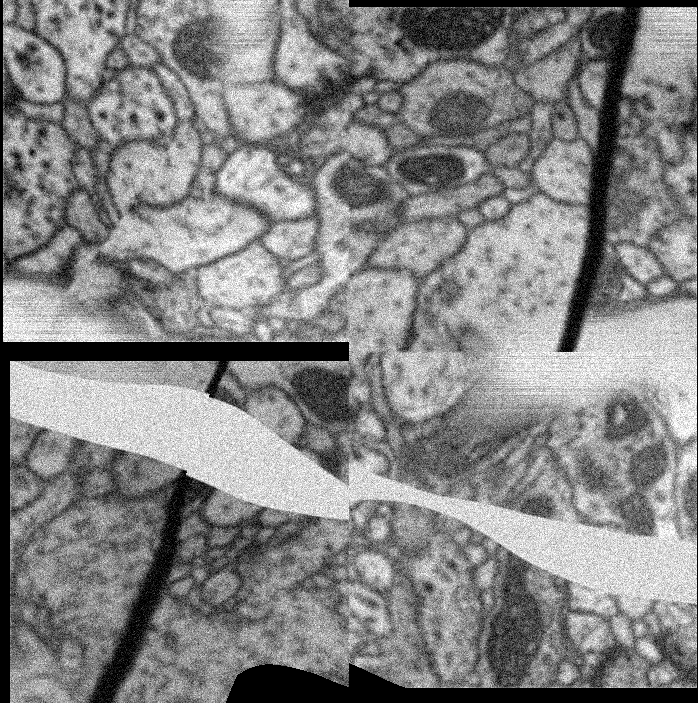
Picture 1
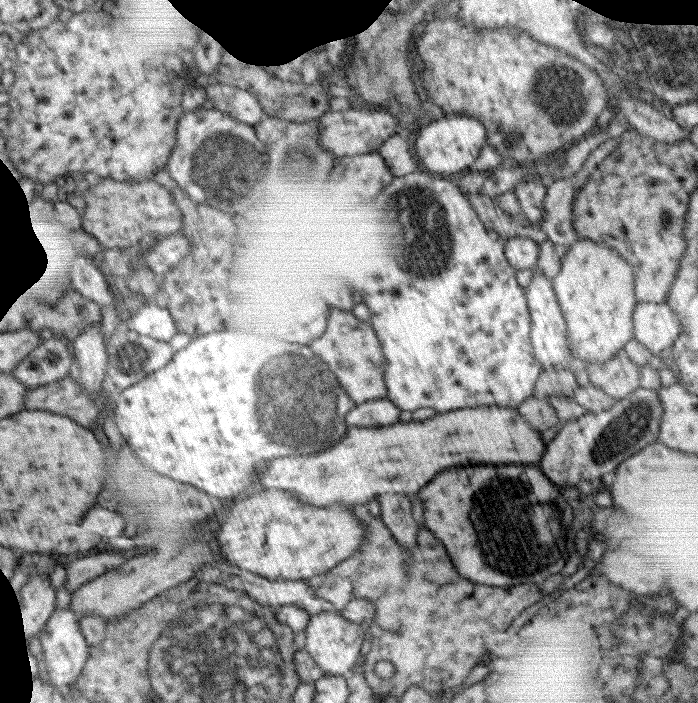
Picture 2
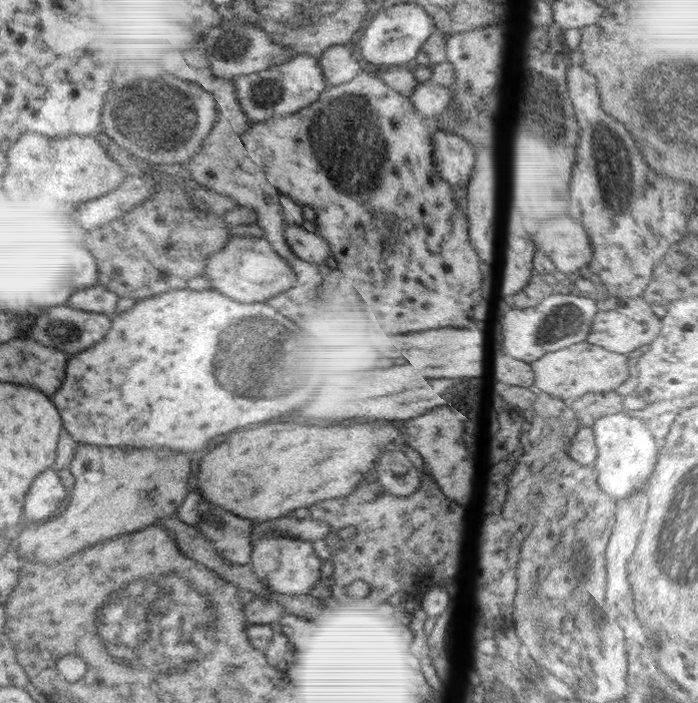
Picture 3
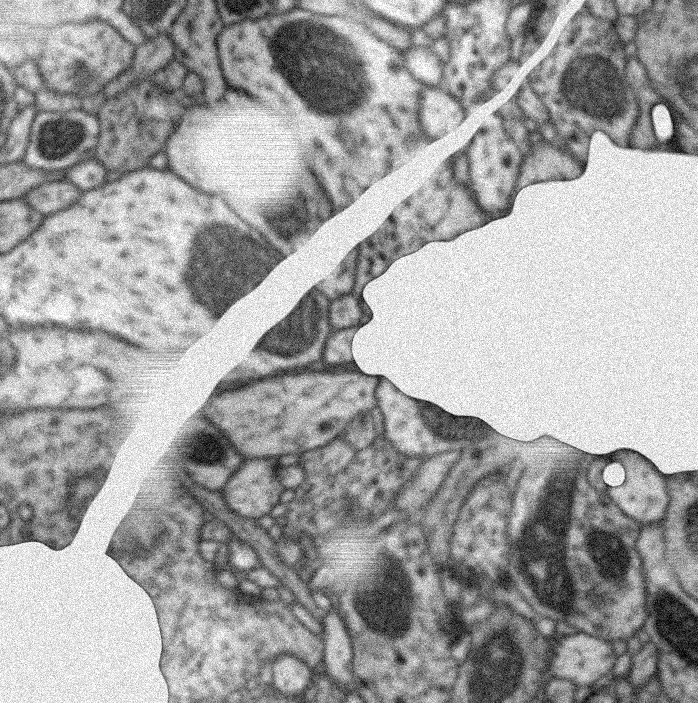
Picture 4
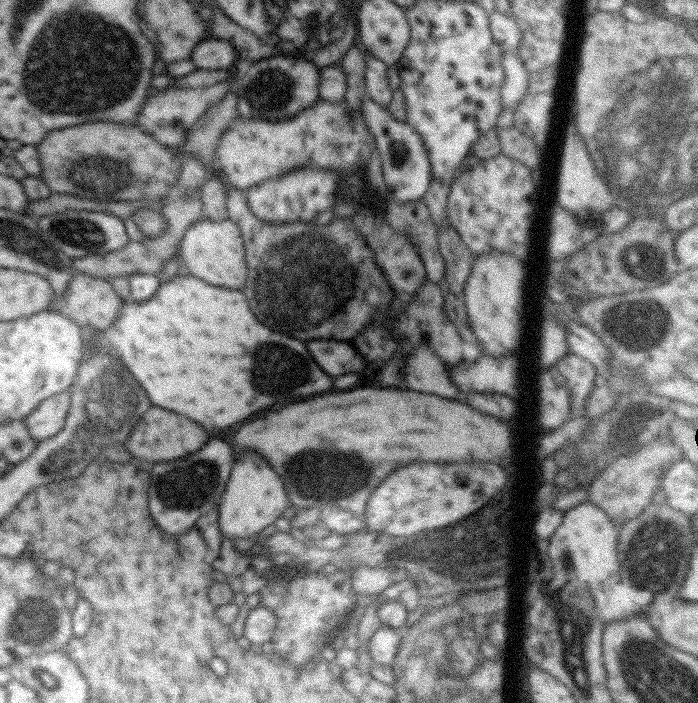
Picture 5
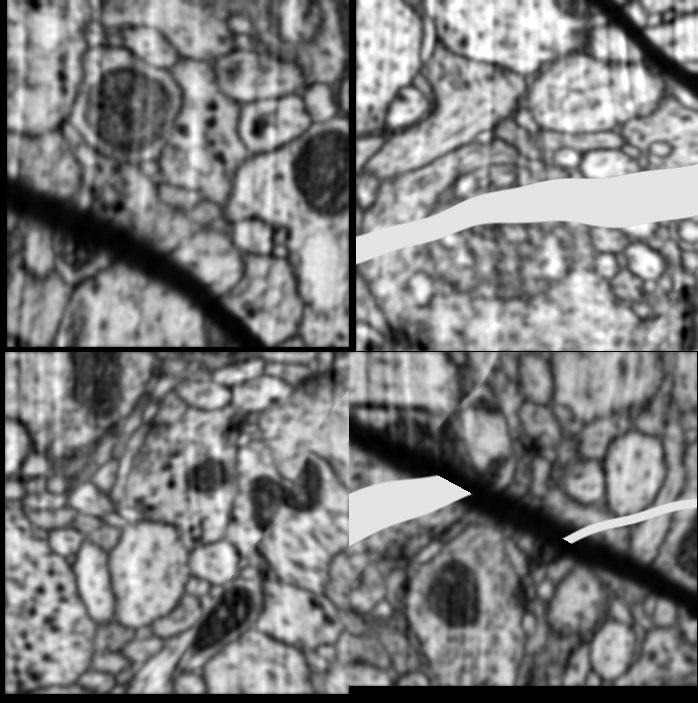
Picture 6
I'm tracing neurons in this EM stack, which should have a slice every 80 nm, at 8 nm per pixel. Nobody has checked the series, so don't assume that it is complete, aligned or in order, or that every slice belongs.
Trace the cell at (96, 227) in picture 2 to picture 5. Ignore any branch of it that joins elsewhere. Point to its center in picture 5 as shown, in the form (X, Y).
(106, 161)

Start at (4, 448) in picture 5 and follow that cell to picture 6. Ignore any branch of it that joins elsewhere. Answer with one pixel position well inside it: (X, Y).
(408, 106)

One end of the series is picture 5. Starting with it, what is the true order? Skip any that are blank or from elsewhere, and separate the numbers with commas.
5, 1, 4, 3, 6, 2

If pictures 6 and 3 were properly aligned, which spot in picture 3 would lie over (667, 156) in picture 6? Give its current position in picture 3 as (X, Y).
(359, 550)

